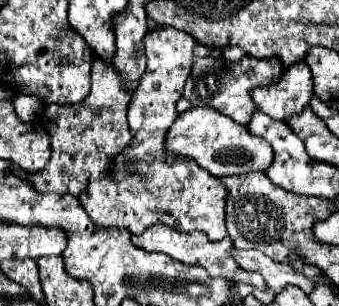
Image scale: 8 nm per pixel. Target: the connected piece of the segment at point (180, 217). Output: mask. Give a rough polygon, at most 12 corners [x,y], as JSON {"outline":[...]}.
{"outline":[[146,35],[134,135],[80,197],[98,227],[228,235],[228,189],[166,151],[192,37]]}

